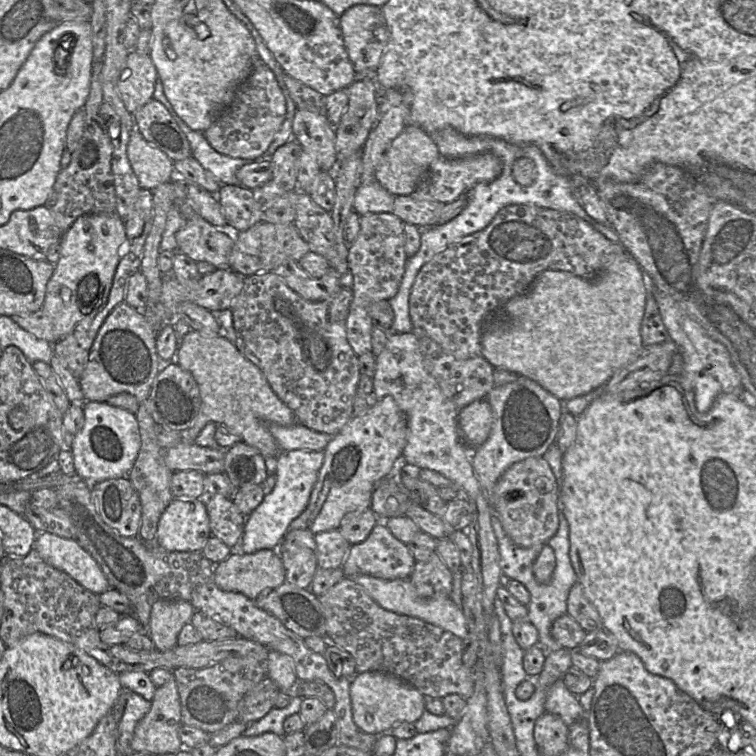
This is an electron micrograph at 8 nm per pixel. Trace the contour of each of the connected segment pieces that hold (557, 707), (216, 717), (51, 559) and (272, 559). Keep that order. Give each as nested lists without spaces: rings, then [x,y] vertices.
[[[563,679],[557,680],[549,689],[545,711],[558,715],[567,726],[586,718],[587,714],[580,705],[578,696],[568,690]]]
[[[252,657],[227,658],[200,669],[176,668],[173,675],[180,699],[182,724],[199,728],[208,734],[235,722],[241,699],[267,677],[265,664]]]
[[[38,533],[33,548],[47,564],[65,572],[92,593],[100,595],[111,589],[98,563],[76,540]]]
[[[261,549],[251,554],[231,554],[218,563],[214,572],[217,587],[226,592],[238,592],[254,601],[259,596],[285,583],[285,568],[277,549]]]

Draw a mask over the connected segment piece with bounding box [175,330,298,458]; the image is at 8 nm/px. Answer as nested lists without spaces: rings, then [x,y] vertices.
[[[190,330],[179,342],[175,359],[181,368],[191,373],[198,385],[201,397],[199,414],[188,429],[181,431],[182,442],[194,443],[206,424],[215,422],[226,426],[231,433],[238,435],[242,442],[257,448],[264,458],[278,457],[281,449],[270,432],[270,426],[272,424],[292,426],[298,423],[297,417],[275,394],[260,369],[242,355],[233,343],[223,334],[211,337],[205,336],[198,331]]]

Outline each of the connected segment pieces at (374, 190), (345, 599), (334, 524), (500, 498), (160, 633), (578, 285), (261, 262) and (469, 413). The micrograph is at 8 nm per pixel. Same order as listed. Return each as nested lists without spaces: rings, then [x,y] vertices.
[[[375,179],[360,183],[356,189],[353,211],[359,216],[368,213],[392,213],[395,196],[391,195]]]
[[[344,577],[340,582],[335,584],[329,590],[327,590],[323,595],[318,597],[318,600],[322,607],[322,612],[326,621],[326,637],[330,643],[335,644],[336,646],[342,648],[343,650],[349,652],[355,659],[356,662],[356,671],[357,673],[362,672],[385,672],[392,675],[395,675],[404,681],[410,683],[418,691],[424,695],[426,698],[444,698],[449,694],[458,694],[464,699],[468,699],[474,691],[475,679],[474,679],[474,670],[468,668],[464,665],[462,661],[462,651],[463,651],[463,640],[458,636],[454,635],[451,632],[444,630],[441,627],[435,626],[433,624],[427,623],[421,619],[410,617],[406,615],[397,614],[388,610],[385,610],[379,606],[366,592],[366,590],[355,582],[351,577]]]
[[[392,396],[372,400],[370,408],[361,416],[352,419],[333,436],[324,449],[324,462],[319,470],[306,509],[294,519],[289,530],[304,529],[313,534],[339,529],[351,513],[361,512],[370,507],[373,491],[377,484],[388,477],[390,469],[403,453],[408,439],[408,420]]]
[[[529,457],[511,465],[498,479],[492,494],[492,511],[513,543],[522,548],[546,544],[559,528],[560,489],[549,463],[543,457]]]
[[[156,600],[152,605],[149,622],[149,637],[155,649],[165,652],[175,648],[181,629],[190,623],[195,611],[187,601]]]
[[[627,251],[615,255],[592,279],[546,269],[535,277],[526,292],[511,298],[486,318],[481,335],[481,355],[494,368],[527,377],[562,402],[569,401],[605,385],[641,353],[640,327],[645,299],[642,269]]]
[[[260,221],[247,230],[234,233],[234,244],[228,259],[229,268],[247,277],[261,272],[272,272],[287,260],[298,262],[311,251],[293,223],[272,224]]]
[[[486,399],[476,400],[459,410],[458,429],[465,446],[475,450],[489,437],[493,427],[493,415]]]

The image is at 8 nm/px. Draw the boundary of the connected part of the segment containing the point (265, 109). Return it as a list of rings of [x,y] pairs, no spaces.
[[[257,56],[249,77],[239,86],[231,104],[205,130],[204,136],[217,152],[232,157],[255,160],[273,141],[286,115],[286,100],[274,72]]]

